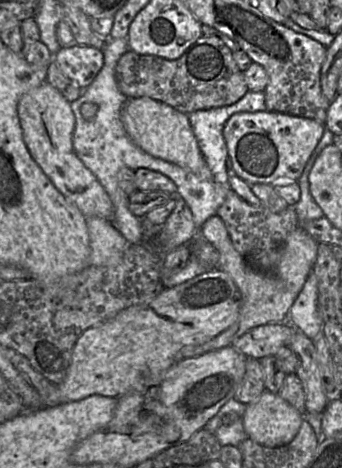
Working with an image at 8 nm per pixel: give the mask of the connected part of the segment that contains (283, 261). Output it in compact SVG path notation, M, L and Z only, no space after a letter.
M219 216L208 218L199 228L199 231L219 251L219 268L233 279L241 295L241 305L237 320L229 328L202 345L184 348L181 351L181 359L230 346L243 333L255 326L288 321L290 307L312 271L318 254L319 242L304 227L298 226L290 233L282 246L276 267L271 272L266 273L250 266L234 248L226 226Z

